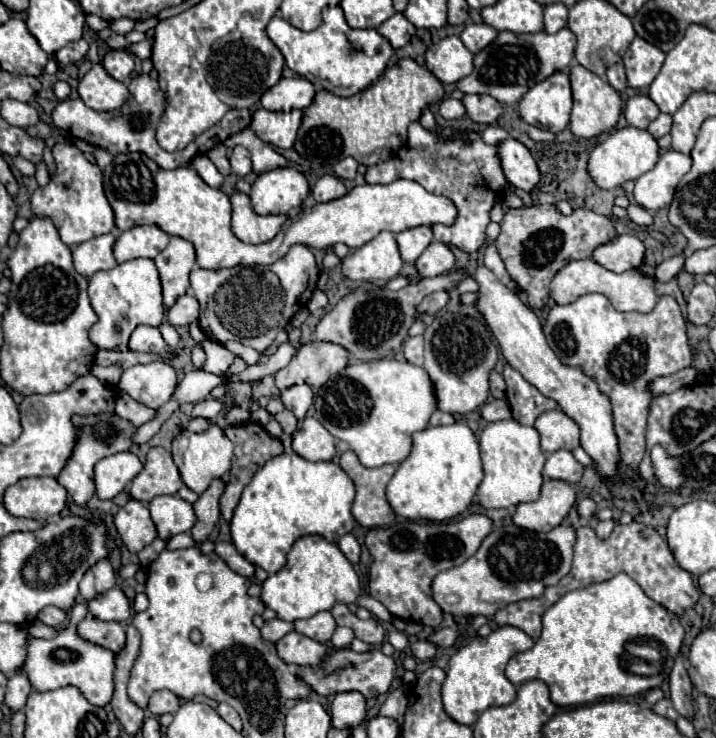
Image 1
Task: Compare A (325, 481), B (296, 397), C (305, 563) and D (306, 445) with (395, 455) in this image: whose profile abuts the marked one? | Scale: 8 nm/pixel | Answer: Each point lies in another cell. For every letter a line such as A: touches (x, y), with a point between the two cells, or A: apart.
A: apart
B: touches (313, 400)
C: apart
D: touches (324, 427)

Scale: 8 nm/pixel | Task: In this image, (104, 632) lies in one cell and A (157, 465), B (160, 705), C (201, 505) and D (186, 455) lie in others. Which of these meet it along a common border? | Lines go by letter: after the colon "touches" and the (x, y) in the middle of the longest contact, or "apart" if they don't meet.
A: apart
B: apart
C: apart
D: apart

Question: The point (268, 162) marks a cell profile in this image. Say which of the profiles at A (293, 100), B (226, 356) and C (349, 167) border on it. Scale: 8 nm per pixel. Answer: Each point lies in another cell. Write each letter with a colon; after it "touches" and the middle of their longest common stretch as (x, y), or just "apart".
A: apart
B: apart
C: apart

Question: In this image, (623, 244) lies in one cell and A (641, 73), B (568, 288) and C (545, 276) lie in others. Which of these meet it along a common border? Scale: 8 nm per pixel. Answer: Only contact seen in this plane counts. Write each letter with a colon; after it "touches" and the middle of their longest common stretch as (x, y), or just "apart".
A: apart
B: touches (610, 269)
C: touches (602, 243)

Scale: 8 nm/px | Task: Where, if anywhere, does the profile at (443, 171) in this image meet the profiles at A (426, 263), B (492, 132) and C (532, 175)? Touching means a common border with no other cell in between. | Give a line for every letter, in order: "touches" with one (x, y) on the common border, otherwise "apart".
A: touches (442, 242)
B: touches (485, 142)
C: touches (500, 164)

